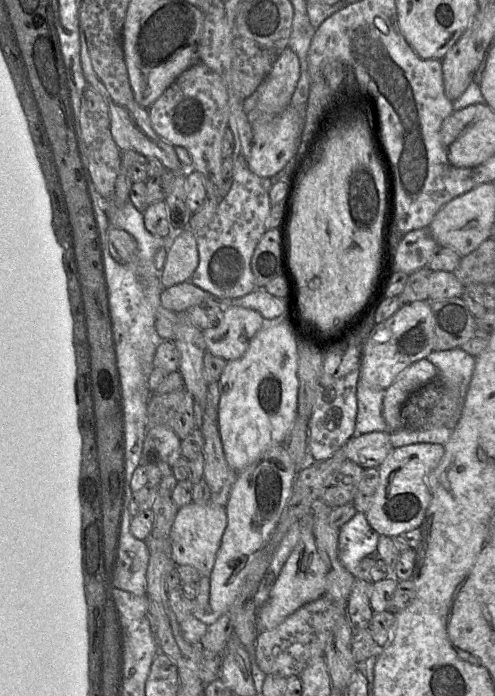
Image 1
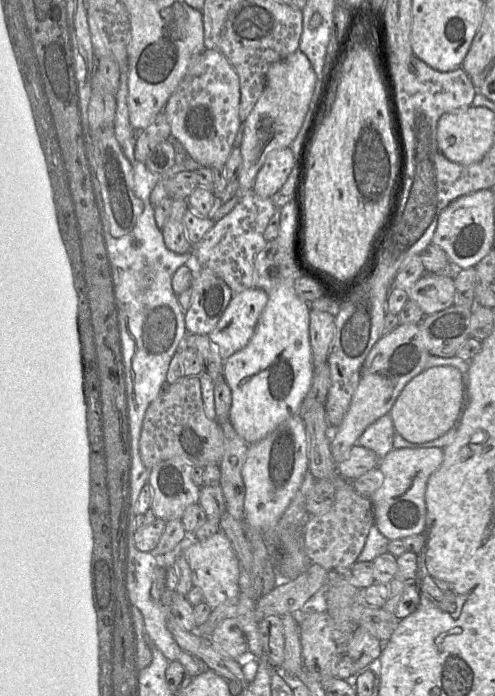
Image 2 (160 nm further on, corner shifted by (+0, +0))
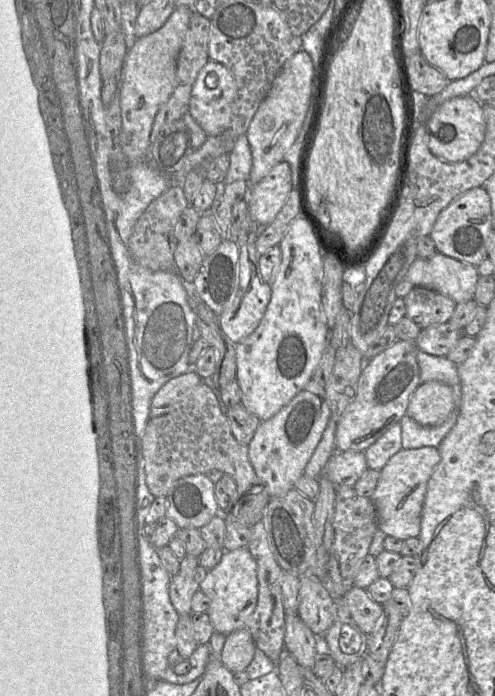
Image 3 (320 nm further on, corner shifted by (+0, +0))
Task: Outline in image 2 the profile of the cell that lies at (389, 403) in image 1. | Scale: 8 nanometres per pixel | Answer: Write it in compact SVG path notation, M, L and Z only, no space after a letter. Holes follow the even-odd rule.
M433 366L425 368L412 378L396 399L389 415L394 429L405 440L413 443L425 443L444 435L460 422L464 411L464 379L454 366Z

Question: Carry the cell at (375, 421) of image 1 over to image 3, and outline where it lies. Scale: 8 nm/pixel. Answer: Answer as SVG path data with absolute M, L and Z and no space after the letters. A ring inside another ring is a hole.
M400 423L391 426L364 454L369 469L381 471L389 459L402 449Z

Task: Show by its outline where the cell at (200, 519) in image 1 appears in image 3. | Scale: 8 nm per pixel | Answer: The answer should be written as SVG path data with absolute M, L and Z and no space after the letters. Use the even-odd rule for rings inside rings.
M247 548L225 551L220 562L205 574L198 575L199 588L210 600L208 615L214 631L223 635L246 628L258 599L257 564Z

